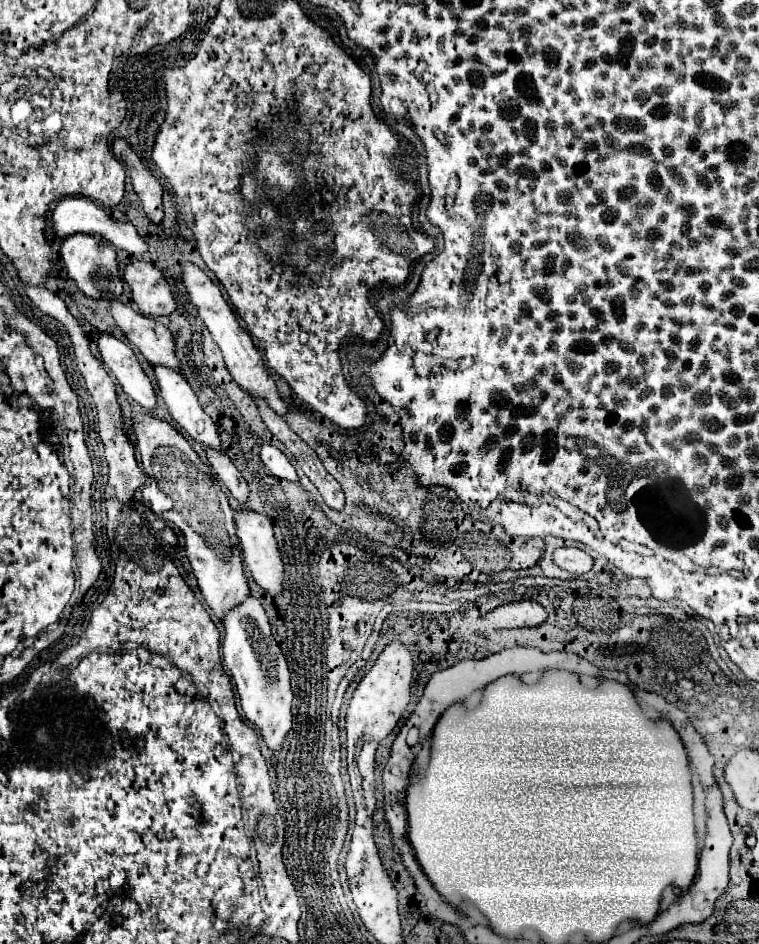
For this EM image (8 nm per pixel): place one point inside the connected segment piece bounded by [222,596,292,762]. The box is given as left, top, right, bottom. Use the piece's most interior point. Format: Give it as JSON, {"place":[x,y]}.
{"place":[256,663]}

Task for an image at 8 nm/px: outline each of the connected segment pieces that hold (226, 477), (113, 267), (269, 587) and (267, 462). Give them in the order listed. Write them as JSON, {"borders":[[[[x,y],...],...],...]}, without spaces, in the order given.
{"borders":[[[[206,450],[206,454],[208,454],[208,462],[210,462],[214,474],[228,488],[230,496],[234,500],[238,500],[240,504],[246,504],[250,490],[248,490],[246,480],[242,478],[240,470],[230,462],[230,458],[224,452],[222,454],[214,454],[214,450]]],[[[74,234],[64,238],[60,246],[60,256],[62,262],[68,270],[68,276],[76,282],[76,286],[90,298],[96,300],[116,300],[118,296],[124,294],[124,282],[120,280],[120,268],[118,268],[118,258],[116,250],[112,246],[102,244],[102,240],[96,240],[90,234]]],[[[236,512],[236,536],[240,540],[244,562],[252,572],[256,584],[270,596],[280,596],[284,592],[284,564],[270,520],[256,512]]],[[[264,444],[262,450],[260,450],[260,456],[262,456],[264,466],[266,466],[274,476],[284,478],[284,480],[290,480],[290,482],[298,482],[296,468],[290,464],[290,460],[288,460],[276,446]]]]}

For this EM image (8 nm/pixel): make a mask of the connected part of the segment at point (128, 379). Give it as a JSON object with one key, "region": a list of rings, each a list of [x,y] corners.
{"region":[[[112,334],[98,336],[98,350],[102,354],[104,366],[120,382],[122,390],[146,410],[156,408],[156,392],[150,378],[144,374],[136,354],[128,344]]]}

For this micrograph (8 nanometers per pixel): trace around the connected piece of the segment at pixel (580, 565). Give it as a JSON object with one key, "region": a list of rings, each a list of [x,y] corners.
{"region":[[[558,548],[552,554],[552,560],[558,568],[562,568],[566,572],[574,572],[574,574],[584,574],[594,564],[592,556],[580,548]]]}

